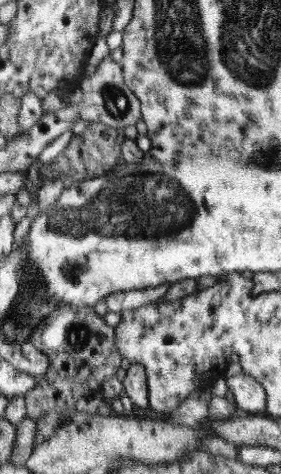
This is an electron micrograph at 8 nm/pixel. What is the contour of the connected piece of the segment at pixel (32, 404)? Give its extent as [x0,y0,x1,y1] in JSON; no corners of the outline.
[25,305,123,418]

